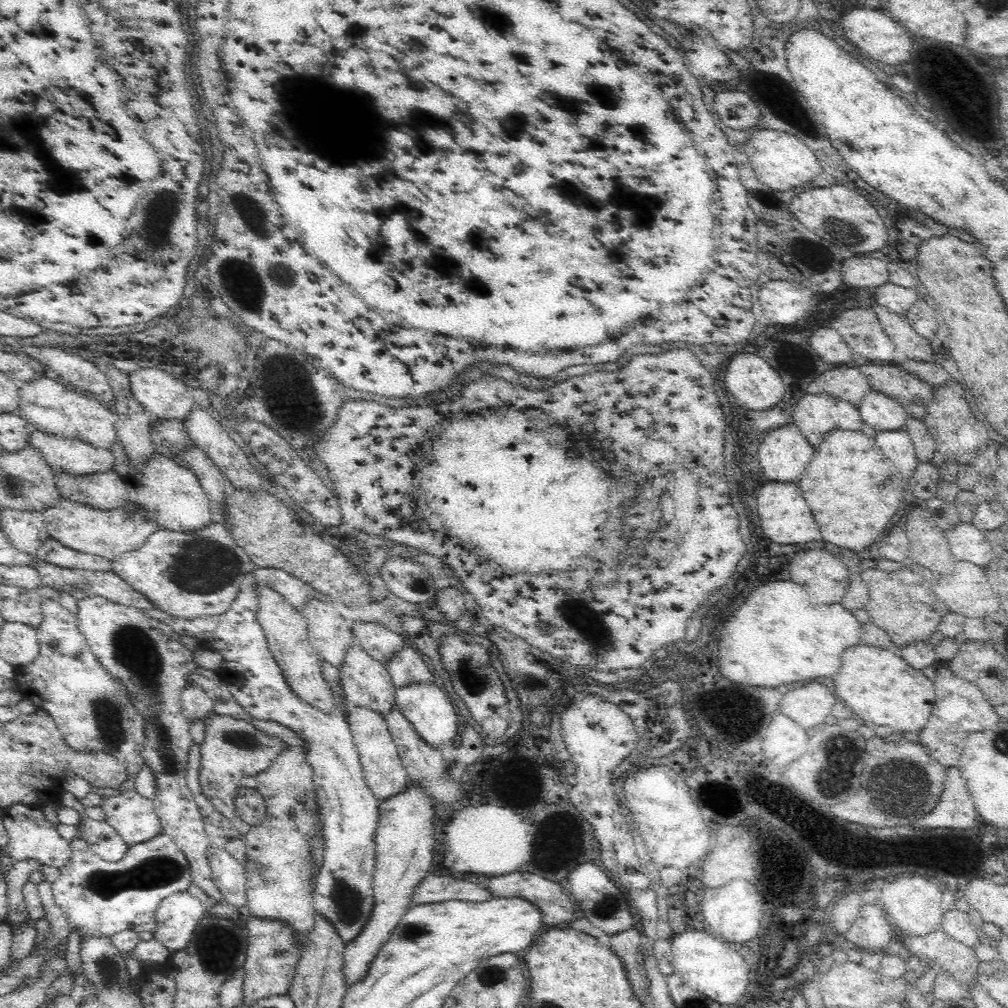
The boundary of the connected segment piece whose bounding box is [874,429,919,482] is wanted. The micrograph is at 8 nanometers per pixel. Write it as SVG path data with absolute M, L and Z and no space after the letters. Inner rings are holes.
M905 429L877 431L874 440L882 454L896 465L899 475L907 482L914 475L919 461L915 455L915 446Z

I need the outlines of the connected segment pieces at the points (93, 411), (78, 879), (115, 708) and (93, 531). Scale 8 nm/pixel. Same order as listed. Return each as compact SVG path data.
M42 377L21 383L20 387L19 415L35 430L59 437L74 437L100 450L110 450L111 446L118 442L115 412L91 395L71 391L58 381Z
M82 832L82 837L78 837L76 840L70 841L70 858L68 858L66 864L59 869L58 878L51 883L52 892L56 904L62 909L62 912L66 915L68 926L71 929L80 932L80 936L106 936L110 938L114 936L116 932L122 932L122 930L134 930L138 933L148 933L154 934L157 929L156 924L156 911L158 905L164 900L167 896L173 895L175 892L184 892L188 890L188 887L193 883L192 880L192 869L188 859L185 857L185 854L182 852L182 849L176 844L169 834L164 832L160 833L158 836L152 838L152 840L147 840L145 843L133 844L126 851L124 858L118 862L106 862L106 860L100 858L96 853L93 853L87 843L85 842L84 832Z
M41 598L41 608L43 610L43 622L37 633L39 655L34 662L28 663L26 666L16 667L14 679L17 684L17 690L23 698L33 702L35 709L47 710L53 716L57 727L63 733L64 740L72 748L77 750L85 750L86 748L101 750L126 764L128 776L124 783L116 790L98 788L95 790L96 793L106 798L112 798L122 794L124 791L134 789L134 778L143 767L141 753L145 738L144 719L132 707L132 703L128 701L126 691L122 691L118 687L118 683L110 677L110 674L100 667L98 659L92 655L84 635L78 629L78 620L76 620L75 616L62 608L58 600L50 598Z
M62 499L54 507L42 512L49 538L75 552L100 556L110 562L126 552L141 548L160 525L144 507L129 504L123 509L104 511L98 508Z

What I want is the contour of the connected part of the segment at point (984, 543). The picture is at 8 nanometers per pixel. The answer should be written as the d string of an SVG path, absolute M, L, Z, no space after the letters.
M963 520L945 530L951 554L958 561L966 561L979 567L985 567L994 552L983 531L973 525L972 521Z

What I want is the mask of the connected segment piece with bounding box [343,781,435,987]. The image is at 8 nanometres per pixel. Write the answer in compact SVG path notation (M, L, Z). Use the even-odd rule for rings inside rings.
M410 781L405 791L379 803L379 819L373 836L376 845L376 864L373 870L374 908L362 932L345 946L343 972L347 987L366 976L380 946L386 942L392 928L404 913L409 911L410 896L415 886L432 871L434 812L430 797Z

